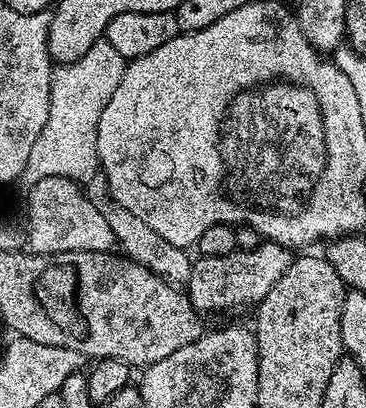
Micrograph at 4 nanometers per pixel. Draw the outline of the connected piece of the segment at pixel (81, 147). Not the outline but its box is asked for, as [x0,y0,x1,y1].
[22,41,127,185]

